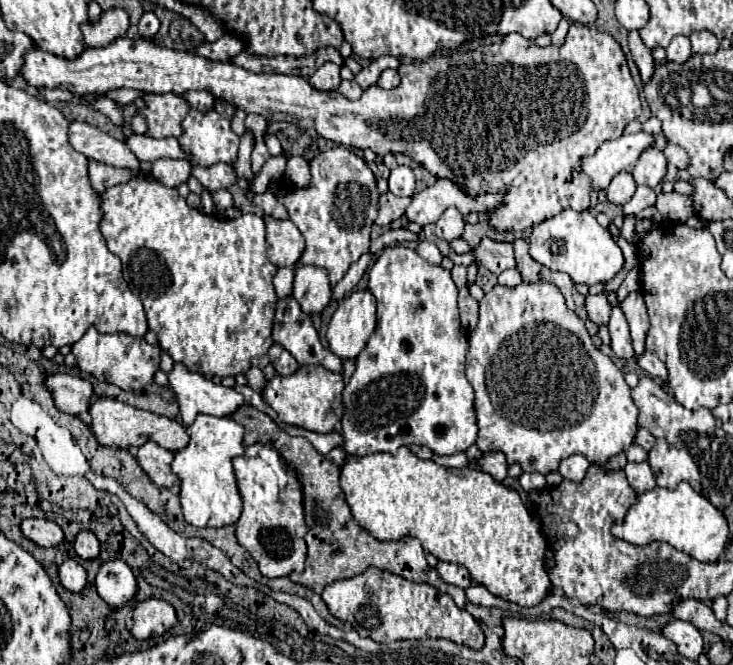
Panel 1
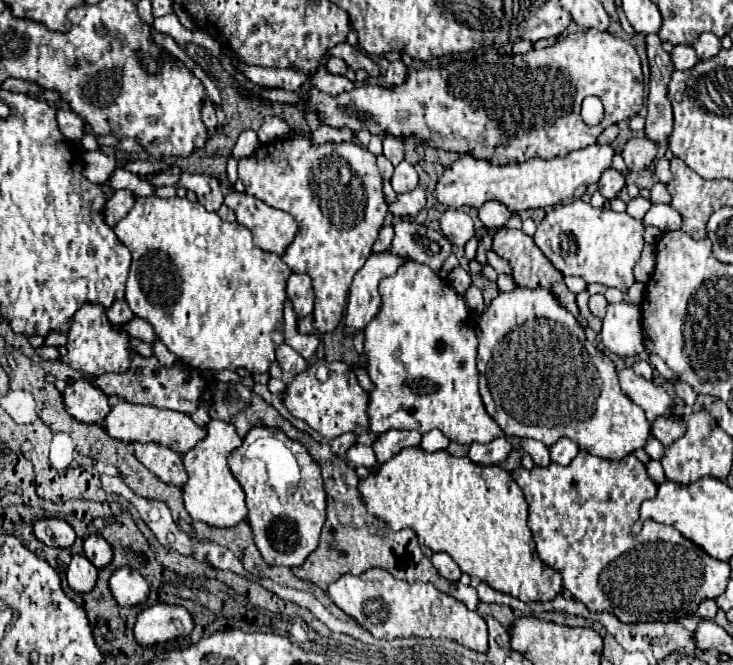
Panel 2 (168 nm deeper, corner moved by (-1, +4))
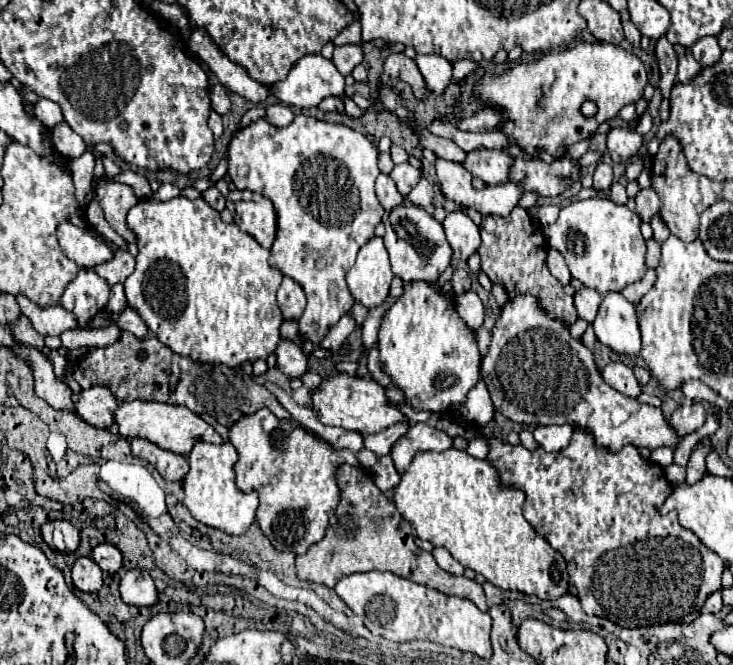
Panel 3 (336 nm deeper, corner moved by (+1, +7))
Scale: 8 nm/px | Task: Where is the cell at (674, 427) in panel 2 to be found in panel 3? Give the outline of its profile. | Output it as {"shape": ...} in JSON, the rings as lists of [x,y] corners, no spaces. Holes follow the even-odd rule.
{"shape":[[[683,404],[669,416],[667,424],[675,430],[675,434],[679,438],[683,438],[687,434],[697,432],[703,426],[705,418],[707,418],[707,414],[701,404]]]}

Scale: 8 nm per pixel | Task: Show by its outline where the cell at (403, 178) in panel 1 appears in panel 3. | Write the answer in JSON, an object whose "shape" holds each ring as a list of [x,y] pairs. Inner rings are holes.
{"shape":[[[403,162],[403,164],[397,164],[389,176],[391,176],[391,180],[397,184],[399,192],[401,192],[403,196],[407,196],[409,190],[419,182],[421,172],[419,172],[415,166],[411,166],[409,162]]]}

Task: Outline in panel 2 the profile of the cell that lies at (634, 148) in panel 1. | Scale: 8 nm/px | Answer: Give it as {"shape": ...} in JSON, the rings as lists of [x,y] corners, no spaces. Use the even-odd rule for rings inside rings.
{"shape":[[[589,145],[573,151],[567,157],[555,159],[531,159],[519,165],[491,165],[489,161],[461,155],[451,163],[435,187],[435,197],[447,207],[481,207],[485,201],[497,199],[505,203],[513,213],[537,207],[553,207],[567,199],[577,199],[585,193],[589,183],[597,183],[601,173],[611,167],[615,149],[611,145]]]}

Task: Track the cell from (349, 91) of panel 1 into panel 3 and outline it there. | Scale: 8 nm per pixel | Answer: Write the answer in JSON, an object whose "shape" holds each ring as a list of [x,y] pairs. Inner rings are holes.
{"shape":[[[309,54],[293,66],[289,76],[281,82],[269,86],[271,94],[277,96],[283,104],[297,108],[315,108],[321,100],[329,96],[343,96],[345,78],[333,66],[331,60]]]}

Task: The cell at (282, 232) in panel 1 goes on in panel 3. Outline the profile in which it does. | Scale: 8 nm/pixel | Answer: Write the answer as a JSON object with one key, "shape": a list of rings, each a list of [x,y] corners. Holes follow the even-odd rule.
{"shape":[[[231,190],[229,196],[227,196],[227,210],[233,214],[235,218],[235,224],[251,234],[263,248],[271,248],[273,242],[275,242],[275,236],[277,236],[277,212],[271,204],[269,198],[261,196],[261,194],[255,194],[251,190]]]}

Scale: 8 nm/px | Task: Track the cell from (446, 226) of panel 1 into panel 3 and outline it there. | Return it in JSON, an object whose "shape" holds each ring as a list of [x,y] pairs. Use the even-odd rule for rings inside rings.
{"shape":[[[455,210],[447,214],[443,220],[443,228],[447,234],[447,242],[453,248],[453,254],[461,260],[467,260],[481,244],[479,228],[463,210]]]}

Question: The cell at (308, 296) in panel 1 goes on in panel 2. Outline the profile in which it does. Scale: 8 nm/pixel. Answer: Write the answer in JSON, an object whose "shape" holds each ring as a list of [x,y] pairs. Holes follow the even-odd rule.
{"shape":[[[291,273],[287,281],[287,299],[291,301],[297,317],[311,315],[313,311],[313,287],[305,273]]]}

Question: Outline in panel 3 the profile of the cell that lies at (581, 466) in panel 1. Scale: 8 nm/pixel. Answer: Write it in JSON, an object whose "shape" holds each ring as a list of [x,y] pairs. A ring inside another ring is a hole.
{"shape":[[[565,424],[565,426],[537,426],[533,430],[533,436],[545,452],[561,452],[563,448],[569,446],[573,428],[569,424]]]}

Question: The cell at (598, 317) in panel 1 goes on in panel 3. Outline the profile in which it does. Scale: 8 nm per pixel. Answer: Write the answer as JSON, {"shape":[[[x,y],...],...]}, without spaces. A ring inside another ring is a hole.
{"shape":[[[583,288],[579,292],[575,292],[575,308],[577,308],[577,314],[579,318],[587,320],[587,322],[593,322],[595,314],[597,314],[597,308],[601,304],[601,296],[597,290],[591,290],[591,288]]]}

